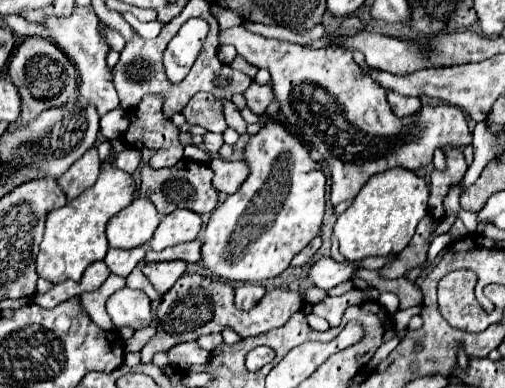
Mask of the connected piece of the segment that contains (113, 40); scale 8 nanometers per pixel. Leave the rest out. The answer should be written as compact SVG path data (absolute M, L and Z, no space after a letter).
M101 24L101 34L105 36L105 40L107 40L107 44L111 46L111 49L121 52L126 44L125 39L119 32L115 32L115 30L111 30L109 26L105 26L105 24Z

